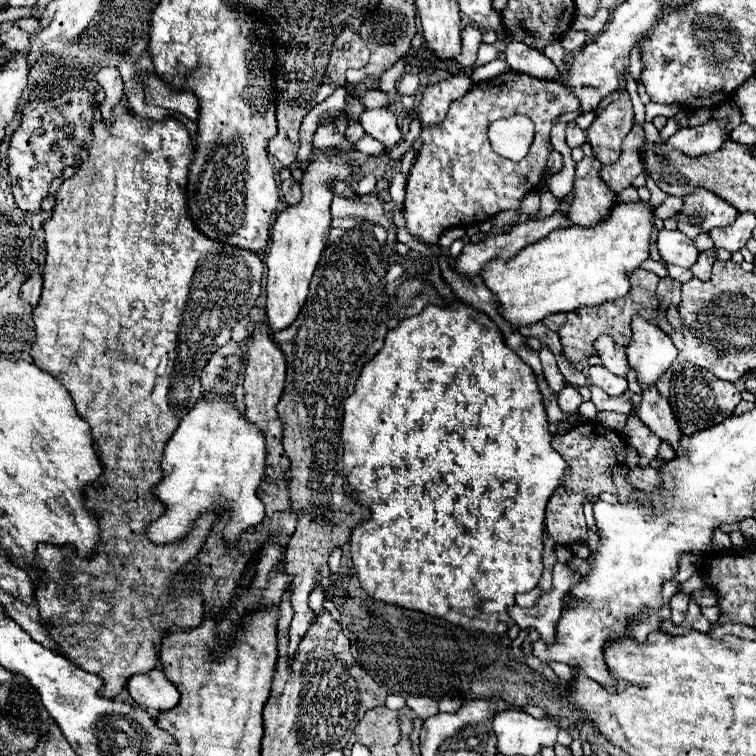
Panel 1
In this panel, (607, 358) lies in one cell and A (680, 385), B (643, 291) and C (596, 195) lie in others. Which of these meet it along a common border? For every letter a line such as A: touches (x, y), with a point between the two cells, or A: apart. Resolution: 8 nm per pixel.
A: apart
B: touches (608, 335)
C: apart

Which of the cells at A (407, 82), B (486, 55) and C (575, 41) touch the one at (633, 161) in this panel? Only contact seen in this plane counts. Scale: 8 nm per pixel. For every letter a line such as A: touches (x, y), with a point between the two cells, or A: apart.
A: apart
B: apart
C: apart

